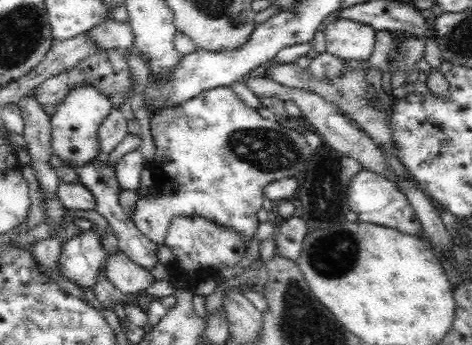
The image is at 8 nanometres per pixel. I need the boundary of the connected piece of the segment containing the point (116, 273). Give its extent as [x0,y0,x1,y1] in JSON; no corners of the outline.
[104,249,156,296]

